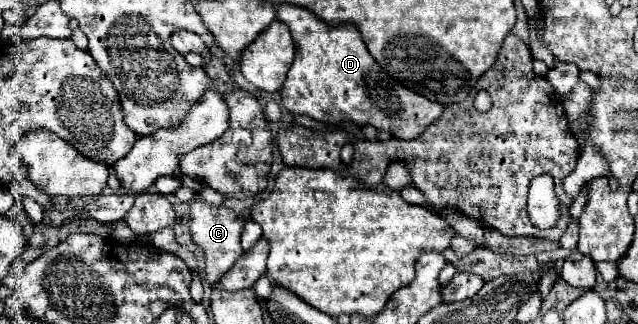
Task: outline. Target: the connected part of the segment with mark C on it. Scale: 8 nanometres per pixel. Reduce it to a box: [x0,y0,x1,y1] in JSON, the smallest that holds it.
[191,199,243,283]

